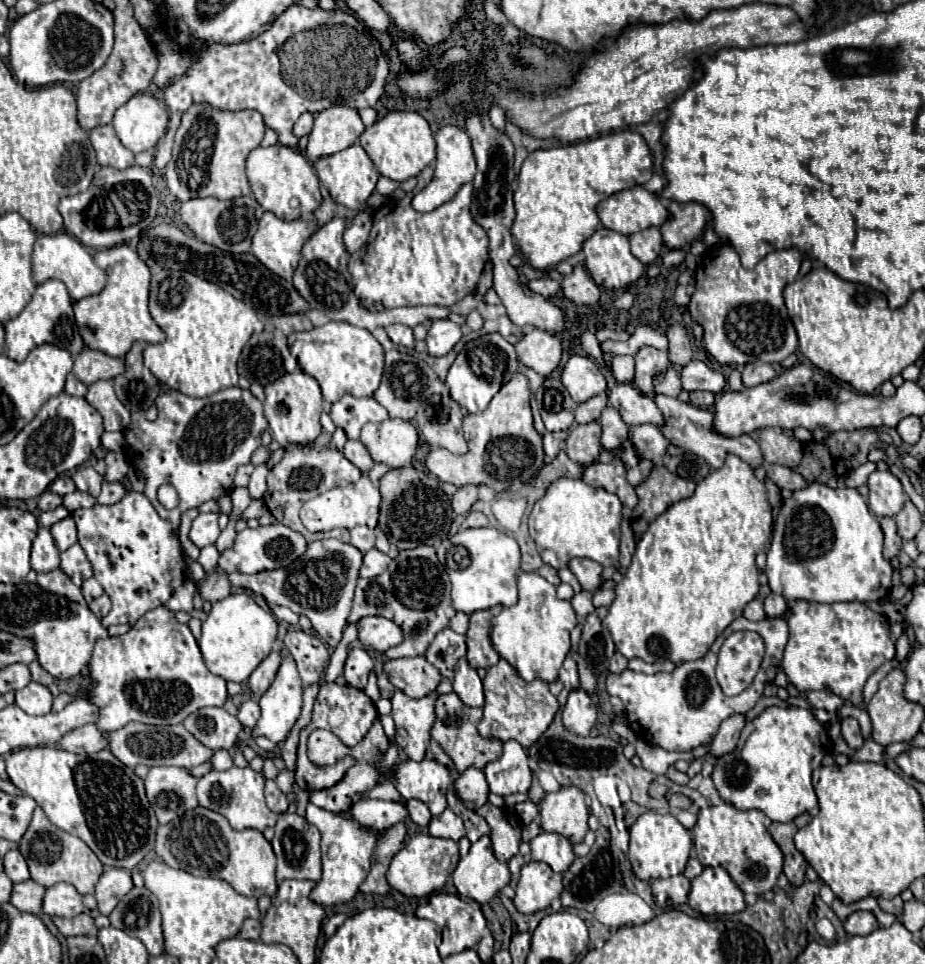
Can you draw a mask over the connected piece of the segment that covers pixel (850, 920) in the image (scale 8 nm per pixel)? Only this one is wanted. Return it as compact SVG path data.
M855 911L853 915L847 917L843 927L849 935L869 935L871 931L877 929L877 919L869 911Z

